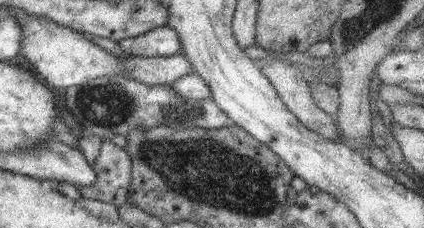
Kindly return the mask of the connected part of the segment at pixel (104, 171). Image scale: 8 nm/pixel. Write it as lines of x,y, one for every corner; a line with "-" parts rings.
107,136
101,137
99,154
91,170
95,172
93,185
74,185
81,197
112,203
117,209
127,202
131,205
127,199
127,187
131,183
131,159

